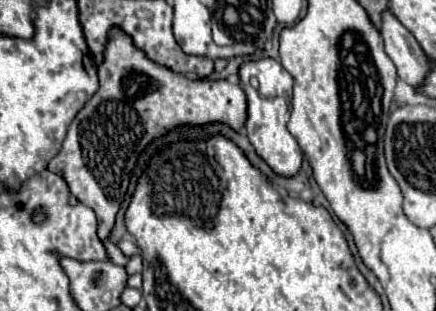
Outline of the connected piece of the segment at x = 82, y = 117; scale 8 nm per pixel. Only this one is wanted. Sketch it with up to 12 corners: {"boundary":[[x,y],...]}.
{"boundary":[[108,31],[100,89],[48,163],[104,241],[144,147],[246,123],[226,79],[188,79]]}

